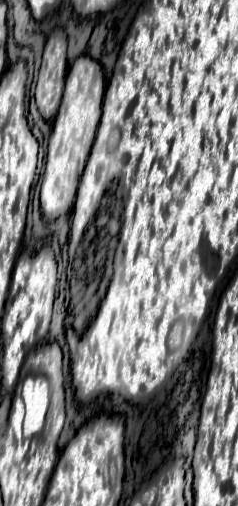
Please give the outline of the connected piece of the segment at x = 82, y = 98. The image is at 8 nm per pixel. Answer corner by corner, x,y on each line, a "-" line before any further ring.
89,55
79,57
67,73
63,101
49,137
47,167
45,167
43,183
41,183
41,213
47,221
55,221
61,215
69,215
73,209
79,179
85,169
85,163
99,127
103,93
105,93
105,77
103,77
101,65

